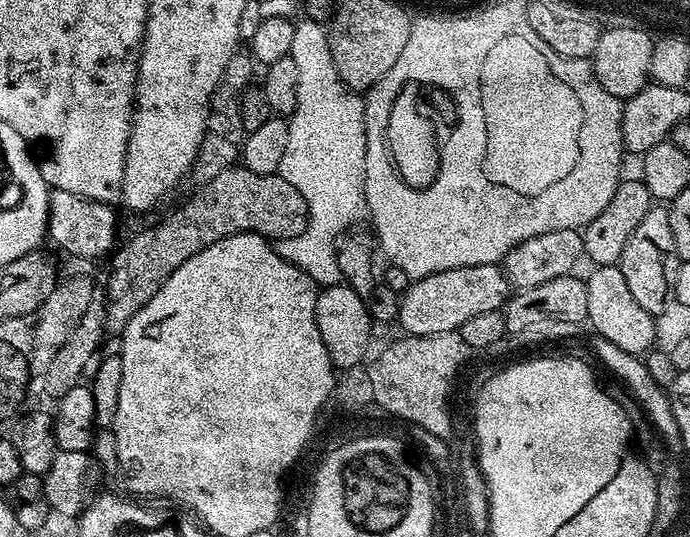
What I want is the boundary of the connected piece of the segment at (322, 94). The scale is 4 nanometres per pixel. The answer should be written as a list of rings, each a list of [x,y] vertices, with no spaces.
[[[300,18],[295,21],[294,42],[290,46],[294,63],[298,66],[298,102],[288,120],[290,143],[282,158],[278,175],[286,178],[308,207],[308,225],[298,238],[281,240],[275,245],[276,253],[294,266],[303,270],[317,286],[341,283],[340,267],[336,261],[338,241],[349,230],[355,229],[368,211],[364,193],[366,174],[366,118],[364,117],[364,96],[348,88],[330,58],[328,29],[321,21]]]

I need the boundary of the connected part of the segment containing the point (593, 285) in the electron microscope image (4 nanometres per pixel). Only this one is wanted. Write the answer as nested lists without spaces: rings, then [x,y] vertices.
[[[601,264],[591,269],[593,272],[586,276],[586,310],[587,323],[592,324],[596,336],[606,338],[606,342],[614,342],[618,350],[626,350],[626,354],[643,357],[653,351],[656,340],[657,321],[642,306],[634,294],[630,294],[626,286],[626,278],[622,278],[622,270],[615,264]]]

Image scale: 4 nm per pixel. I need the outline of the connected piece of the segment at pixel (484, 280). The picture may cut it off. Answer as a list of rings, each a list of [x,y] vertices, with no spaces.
[[[483,264],[482,266],[466,266],[465,268],[455,268],[454,270],[442,270],[438,274],[421,276],[411,284],[408,291],[400,297],[400,318],[399,327],[404,327],[403,331],[409,336],[429,336],[430,334],[442,334],[443,332],[454,332],[459,330],[463,324],[470,322],[470,318],[475,318],[478,314],[490,314],[491,312],[501,311],[510,299],[510,285],[503,267],[500,264]]]

